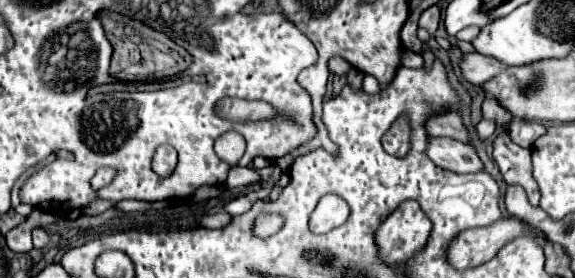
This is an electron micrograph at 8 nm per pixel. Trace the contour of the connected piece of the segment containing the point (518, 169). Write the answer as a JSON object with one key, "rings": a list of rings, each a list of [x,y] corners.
{"rings":[[[501,131],[493,143],[493,159],[497,161],[503,179],[509,185],[518,184],[527,191],[529,203],[539,205],[539,187],[531,173],[531,149],[519,147]]]}

